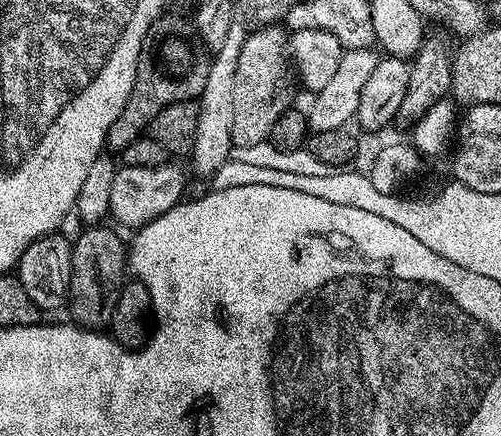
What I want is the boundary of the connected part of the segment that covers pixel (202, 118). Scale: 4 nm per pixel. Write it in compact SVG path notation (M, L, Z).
M241 19L231 23L231 31L227 31L227 39L216 48L209 63L207 83L203 87L199 98L201 110L199 111L199 131L195 135L195 143L191 150L193 169L205 179L212 178L225 161L230 160L229 148L233 145L235 125L235 110L233 96L235 95L235 67L239 63L239 55L243 51L243 43L247 36L247 28Z

